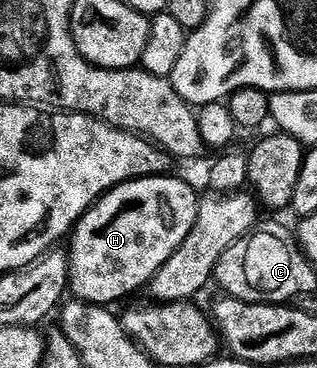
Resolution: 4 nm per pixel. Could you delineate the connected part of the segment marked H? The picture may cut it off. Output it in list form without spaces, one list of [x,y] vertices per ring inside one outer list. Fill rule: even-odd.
[[[174,174],[146,175],[143,179],[128,179],[112,191],[98,196],[69,235],[67,264],[69,291],[76,300],[90,304],[114,305],[118,299],[134,293],[138,287],[146,288],[151,279],[173,257],[175,250],[189,237],[199,212],[200,192],[197,193],[183,179],[174,179]]]

